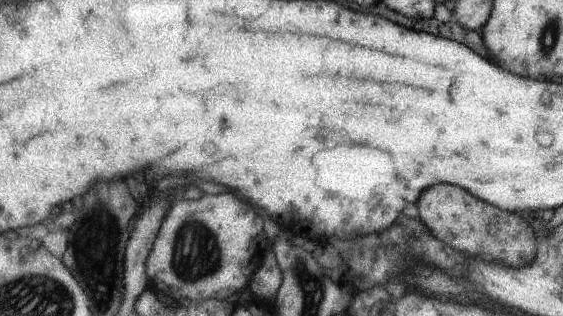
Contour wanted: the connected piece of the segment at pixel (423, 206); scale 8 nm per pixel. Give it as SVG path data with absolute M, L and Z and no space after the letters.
M431 185L431 189L419 197L416 206L427 231L450 249L465 251L467 255L507 267L523 267L539 257L539 233L535 233L535 225L531 225L527 217L505 213L483 201L477 203L471 193L455 185Z

